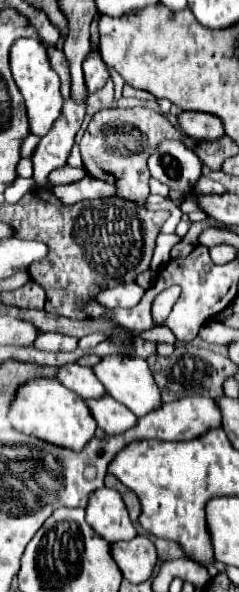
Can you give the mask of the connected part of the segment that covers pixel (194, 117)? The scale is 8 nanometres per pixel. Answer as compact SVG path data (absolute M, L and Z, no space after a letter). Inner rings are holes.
M183 112L179 116L179 122L181 122L183 130L187 132L187 136L191 136L193 140L201 140L201 138L221 138L221 134L223 134L221 120L217 120L217 118L209 116L209 114Z

